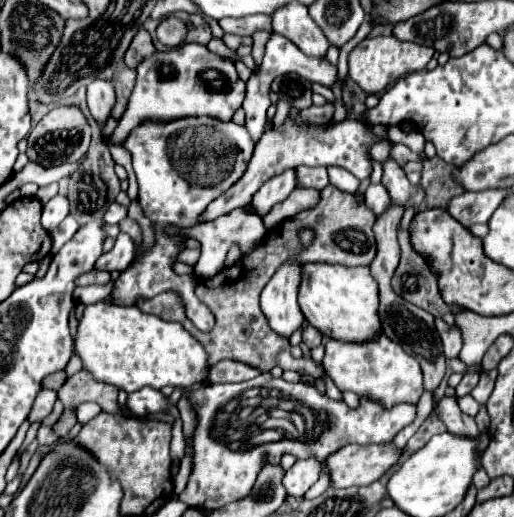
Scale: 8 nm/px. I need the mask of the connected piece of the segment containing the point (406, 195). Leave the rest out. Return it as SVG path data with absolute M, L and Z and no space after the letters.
M391 156L383 162L383 180L381 182L389 190L391 200L393 202L399 202L399 204L407 204L411 200L415 204L415 208L419 208L419 204L421 204L421 200L425 196L423 194L423 188L419 184L413 186L407 180L403 168Z

